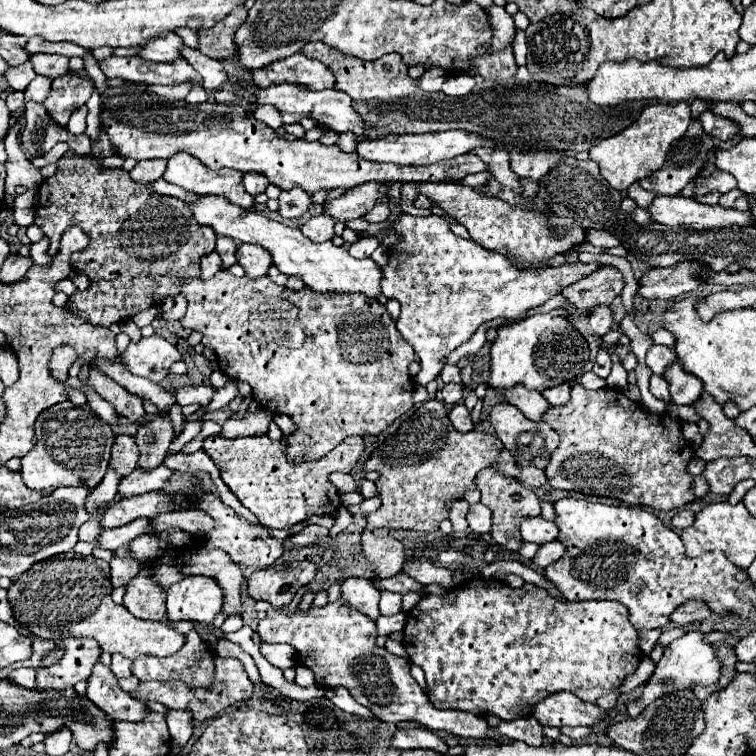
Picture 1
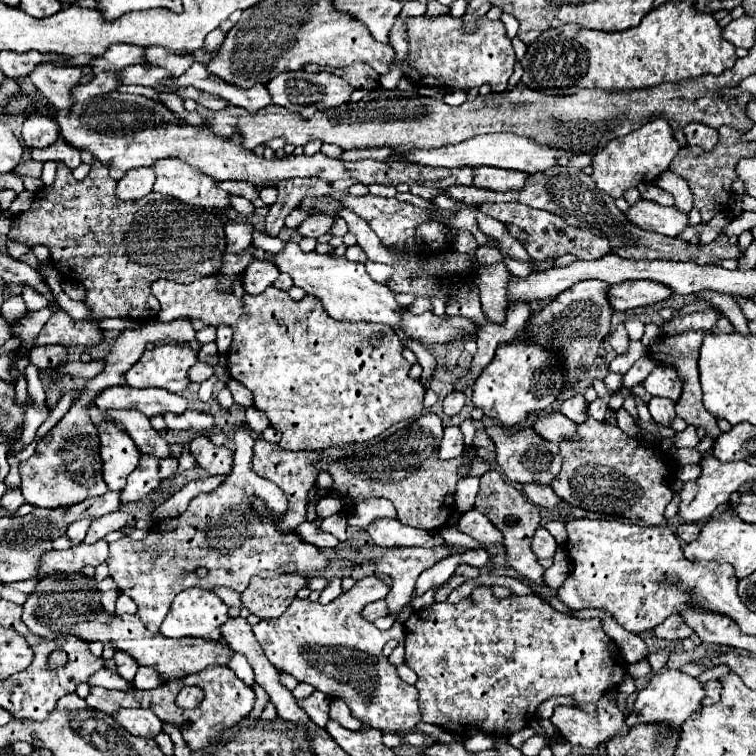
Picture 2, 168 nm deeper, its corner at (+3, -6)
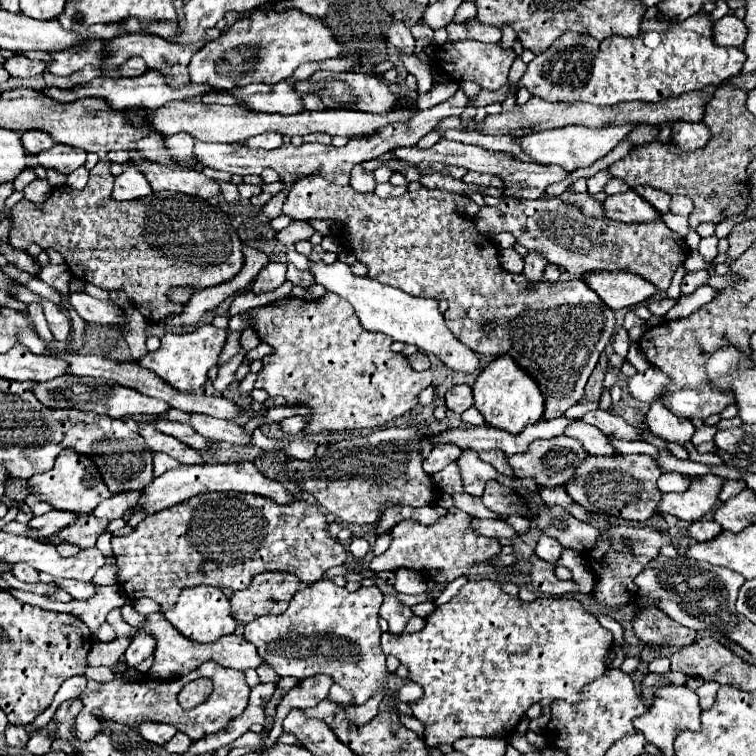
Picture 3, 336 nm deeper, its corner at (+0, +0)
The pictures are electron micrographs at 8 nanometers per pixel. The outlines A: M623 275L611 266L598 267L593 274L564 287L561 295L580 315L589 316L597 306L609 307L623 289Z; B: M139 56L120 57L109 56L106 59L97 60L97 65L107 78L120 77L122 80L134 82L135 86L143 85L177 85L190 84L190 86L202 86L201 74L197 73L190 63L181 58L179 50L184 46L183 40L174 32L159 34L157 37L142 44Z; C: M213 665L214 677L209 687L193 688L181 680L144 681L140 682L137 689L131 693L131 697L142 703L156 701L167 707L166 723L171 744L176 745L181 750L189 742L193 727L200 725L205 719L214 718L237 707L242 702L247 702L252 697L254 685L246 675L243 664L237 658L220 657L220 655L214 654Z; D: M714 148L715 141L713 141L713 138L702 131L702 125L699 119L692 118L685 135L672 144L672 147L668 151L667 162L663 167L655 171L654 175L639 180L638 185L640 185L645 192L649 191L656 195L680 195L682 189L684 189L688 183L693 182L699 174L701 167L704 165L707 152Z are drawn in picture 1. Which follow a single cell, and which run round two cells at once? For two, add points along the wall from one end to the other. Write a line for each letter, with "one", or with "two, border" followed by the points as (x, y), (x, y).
A: one
B: two, border (139, 56), (154, 62), (167, 62), (178, 57), (180, 58)
C: two, border (167, 710), (187, 710), (191, 715), (190, 723), (192, 727)
D: one

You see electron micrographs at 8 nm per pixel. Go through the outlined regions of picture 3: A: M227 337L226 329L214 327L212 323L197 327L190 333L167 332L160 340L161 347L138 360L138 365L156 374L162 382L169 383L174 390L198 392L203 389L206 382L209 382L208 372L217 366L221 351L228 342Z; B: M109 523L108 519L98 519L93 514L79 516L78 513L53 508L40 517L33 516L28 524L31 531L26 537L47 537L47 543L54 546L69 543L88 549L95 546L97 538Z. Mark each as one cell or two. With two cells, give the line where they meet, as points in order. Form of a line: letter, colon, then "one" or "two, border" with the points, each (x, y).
A: one
B: two, border (79, 516), (63, 527), (48, 537)

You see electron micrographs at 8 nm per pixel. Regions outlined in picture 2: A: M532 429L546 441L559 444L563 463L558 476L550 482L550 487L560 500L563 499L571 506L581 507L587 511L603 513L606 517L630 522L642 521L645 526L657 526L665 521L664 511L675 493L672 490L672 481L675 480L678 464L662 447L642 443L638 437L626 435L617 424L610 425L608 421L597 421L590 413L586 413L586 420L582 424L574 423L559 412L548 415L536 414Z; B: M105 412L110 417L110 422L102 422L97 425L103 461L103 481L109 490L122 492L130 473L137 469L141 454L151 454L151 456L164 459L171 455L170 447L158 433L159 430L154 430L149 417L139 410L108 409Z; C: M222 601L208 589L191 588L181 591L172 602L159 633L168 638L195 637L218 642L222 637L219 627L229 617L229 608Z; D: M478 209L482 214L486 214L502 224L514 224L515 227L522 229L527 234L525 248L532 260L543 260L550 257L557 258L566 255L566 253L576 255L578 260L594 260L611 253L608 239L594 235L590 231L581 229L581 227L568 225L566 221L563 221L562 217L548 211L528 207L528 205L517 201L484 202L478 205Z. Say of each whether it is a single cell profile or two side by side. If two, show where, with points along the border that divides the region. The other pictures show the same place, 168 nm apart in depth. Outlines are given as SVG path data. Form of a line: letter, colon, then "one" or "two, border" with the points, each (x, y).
A: two, border (577, 424), (575, 426), (576, 436), (563, 439), (559, 444)
B: two, border (110, 422), (112, 421), (123, 428), (141, 453)
C: one
D: one

